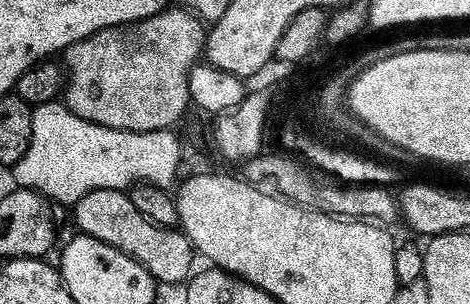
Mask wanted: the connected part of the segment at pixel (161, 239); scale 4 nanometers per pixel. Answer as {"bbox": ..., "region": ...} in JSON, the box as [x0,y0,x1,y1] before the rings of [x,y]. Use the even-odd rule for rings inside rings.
{"bbox":[71,189,194,284],"region":[[[94,189],[82,196],[71,211],[76,218],[75,230],[79,234],[98,237],[100,241],[106,241],[106,245],[122,249],[122,253],[138,260],[152,274],[157,284],[180,282],[183,284],[193,274],[194,248],[183,231],[161,227],[149,220],[134,207],[127,190]]]}

